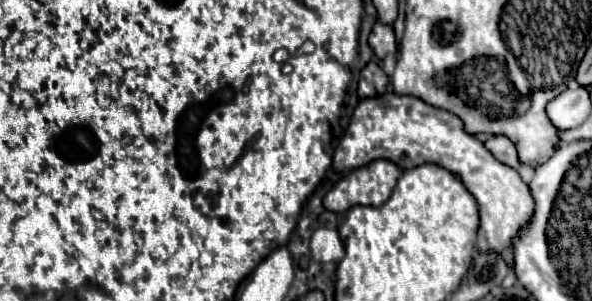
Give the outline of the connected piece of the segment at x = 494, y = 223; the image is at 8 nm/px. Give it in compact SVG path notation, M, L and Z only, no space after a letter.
M385 93L383 97L363 99L357 105L351 115L349 129L335 149L333 169L357 169L375 159L393 161L401 169L433 163L445 167L457 179L461 179L479 205L481 221L477 231L477 247L481 251L507 249L517 237L521 225L525 225L533 215L533 197L519 173L497 161L475 135L465 133L459 117L443 109L435 109L417 97Z

